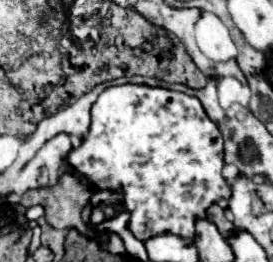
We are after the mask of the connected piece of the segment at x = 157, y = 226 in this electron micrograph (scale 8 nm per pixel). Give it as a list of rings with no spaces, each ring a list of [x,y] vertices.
[[[117,85],[117,87],[109,87],[105,89],[99,99],[95,101],[93,109],[91,109],[91,129],[87,133],[87,137],[81,141],[81,145],[77,149],[73,149],[67,157],[69,165],[81,173],[93,191],[99,191],[99,189],[109,189],[113,193],[119,193],[123,197],[121,203],[115,205],[115,215],[119,213],[129,213],[129,231],[139,239],[139,241],[147,241],[151,237],[157,237],[157,235],[179,235],[183,239],[195,239],[195,221],[199,219],[205,219],[207,217],[207,209],[215,203],[219,203],[221,199],[229,199],[231,197],[231,187],[227,185],[227,181],[223,179],[221,171],[223,171],[223,137],[217,129],[217,125],[207,117],[203,105],[199,103],[199,99],[195,97],[189,97],[185,93],[179,93],[179,91],[171,91],[171,89],[163,89],[163,87],[147,87],[147,85]]]

